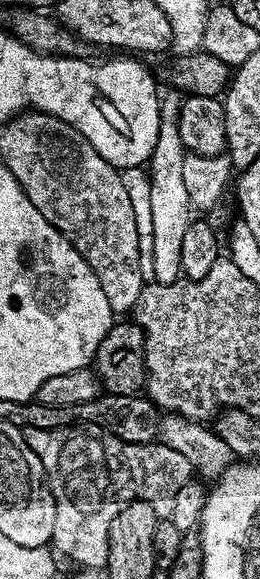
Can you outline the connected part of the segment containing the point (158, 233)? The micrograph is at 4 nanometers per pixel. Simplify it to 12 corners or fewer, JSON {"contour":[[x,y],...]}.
{"contour":[[161,98],[147,163],[154,278],[182,277],[179,252],[191,221],[179,140],[180,101]]}

